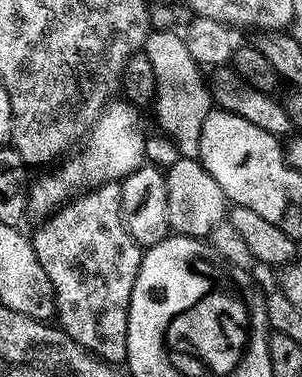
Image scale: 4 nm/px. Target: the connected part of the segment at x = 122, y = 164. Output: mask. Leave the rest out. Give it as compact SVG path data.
M124 100L114 101L107 106L104 113L101 114L100 120L89 131L87 141L77 152L81 154L74 153L64 163L66 166L58 174L53 174L50 178L43 179L38 186L36 183L32 187L32 209L38 210L41 216L48 215L58 203L68 199L74 192L85 187L99 186L103 182L123 180L133 170L140 168L146 161L145 134L141 131L141 118L137 114L140 114L138 107L130 106Z

